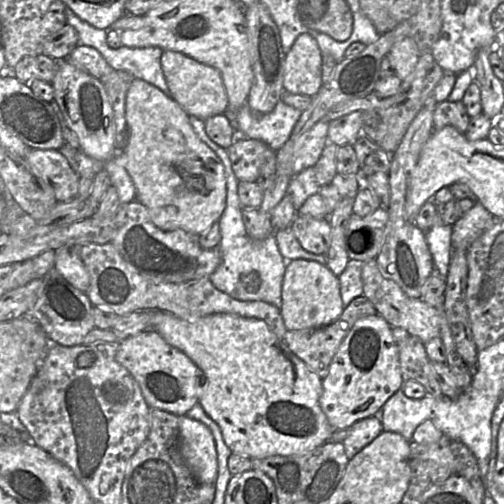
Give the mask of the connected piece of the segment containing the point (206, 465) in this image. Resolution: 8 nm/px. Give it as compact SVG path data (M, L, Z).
M179 417L179 452L193 476L203 484L215 484L218 472L217 451L213 435L203 423L189 418Z

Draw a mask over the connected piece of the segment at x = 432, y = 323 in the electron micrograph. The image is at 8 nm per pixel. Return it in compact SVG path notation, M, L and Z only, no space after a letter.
M376 259L363 263L362 266L363 295L375 307L377 314L393 327L406 330L409 336L419 338L424 344L431 339L440 337L440 311L427 304L422 298L409 297L394 281L382 276Z

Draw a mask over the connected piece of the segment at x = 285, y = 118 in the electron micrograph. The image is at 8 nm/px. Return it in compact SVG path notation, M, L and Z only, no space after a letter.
M280 99L273 111L264 115L256 115L247 103L236 114L225 114L241 136L260 140L278 151L289 139L302 112Z

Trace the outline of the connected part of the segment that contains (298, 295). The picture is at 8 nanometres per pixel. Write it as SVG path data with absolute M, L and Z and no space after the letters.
M296 259L286 263L281 295L281 316L289 331L328 326L335 322L344 310L339 278L327 265L313 260Z

